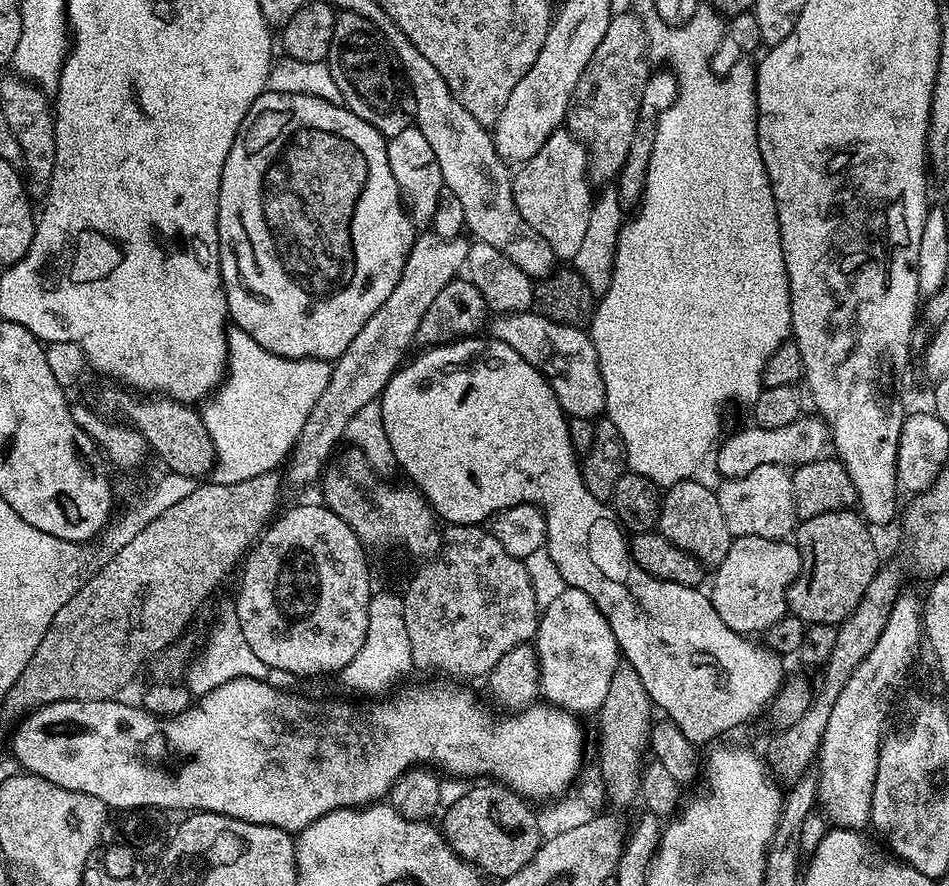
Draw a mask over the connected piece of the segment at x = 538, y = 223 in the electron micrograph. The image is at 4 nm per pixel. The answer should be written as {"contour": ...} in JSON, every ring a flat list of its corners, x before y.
{"contour":[[567,127,557,128,534,158,515,169,512,189,518,214,550,242,557,258,571,261,585,239,594,199,594,188,588,179,588,150,584,143]]}

